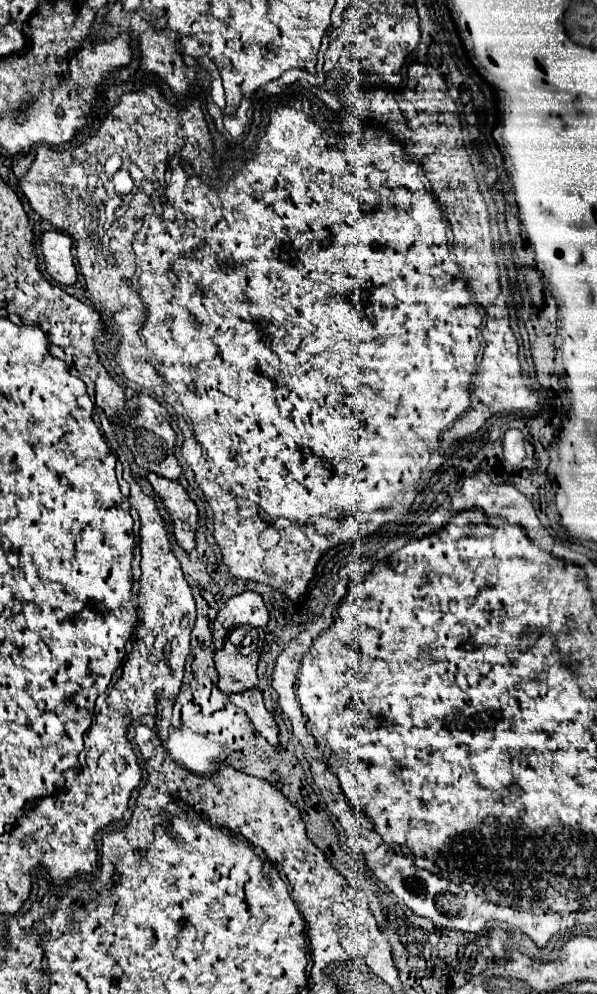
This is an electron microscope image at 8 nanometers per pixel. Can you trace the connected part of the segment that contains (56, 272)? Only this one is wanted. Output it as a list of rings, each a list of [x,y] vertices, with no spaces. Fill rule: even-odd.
[[[44,232],[40,240],[40,254],[46,262],[46,272],[58,284],[72,286],[76,282],[76,266],[72,256],[72,238],[64,232]]]

